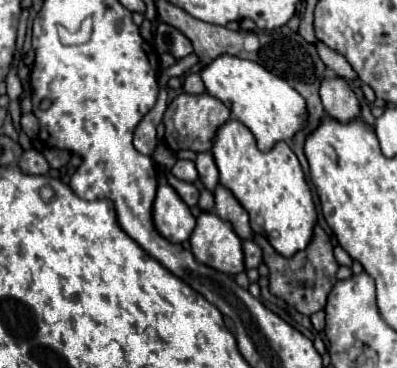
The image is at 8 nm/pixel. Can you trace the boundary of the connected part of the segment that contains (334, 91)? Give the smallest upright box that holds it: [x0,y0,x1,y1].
[319,76,361,122]

